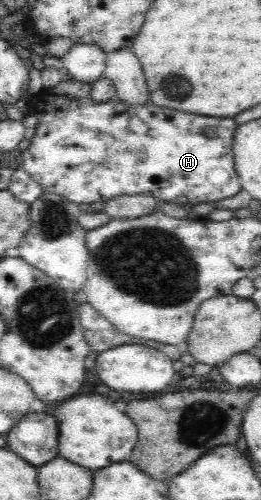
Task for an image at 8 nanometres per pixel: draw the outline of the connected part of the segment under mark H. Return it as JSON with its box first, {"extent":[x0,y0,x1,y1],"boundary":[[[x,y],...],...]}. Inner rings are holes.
{"extent":[19,81,242,206],"boundary":[[[61,81],[53,88],[44,89],[37,95],[28,96],[26,98],[31,112],[37,114],[39,124],[37,124],[36,133],[31,138],[31,145],[27,150],[23,151],[19,161],[21,166],[29,173],[29,176],[42,186],[44,192],[58,194],[78,205],[106,201],[121,194],[139,194],[157,198],[162,202],[163,206],[169,204],[183,206],[187,202],[190,202],[192,205],[201,204],[201,202],[216,203],[217,201],[231,198],[242,191],[240,176],[236,173],[233,164],[232,144],[235,128],[237,128],[238,124],[235,123],[232,118],[213,118],[205,115],[191,114],[168,109],[167,107],[159,107],[150,102],[143,106],[127,107],[127,105],[121,103],[117,97],[113,97],[111,100],[104,103],[95,103],[95,101],[91,101],[91,97],[89,97],[89,90],[91,90],[90,83],[81,81]]]}

